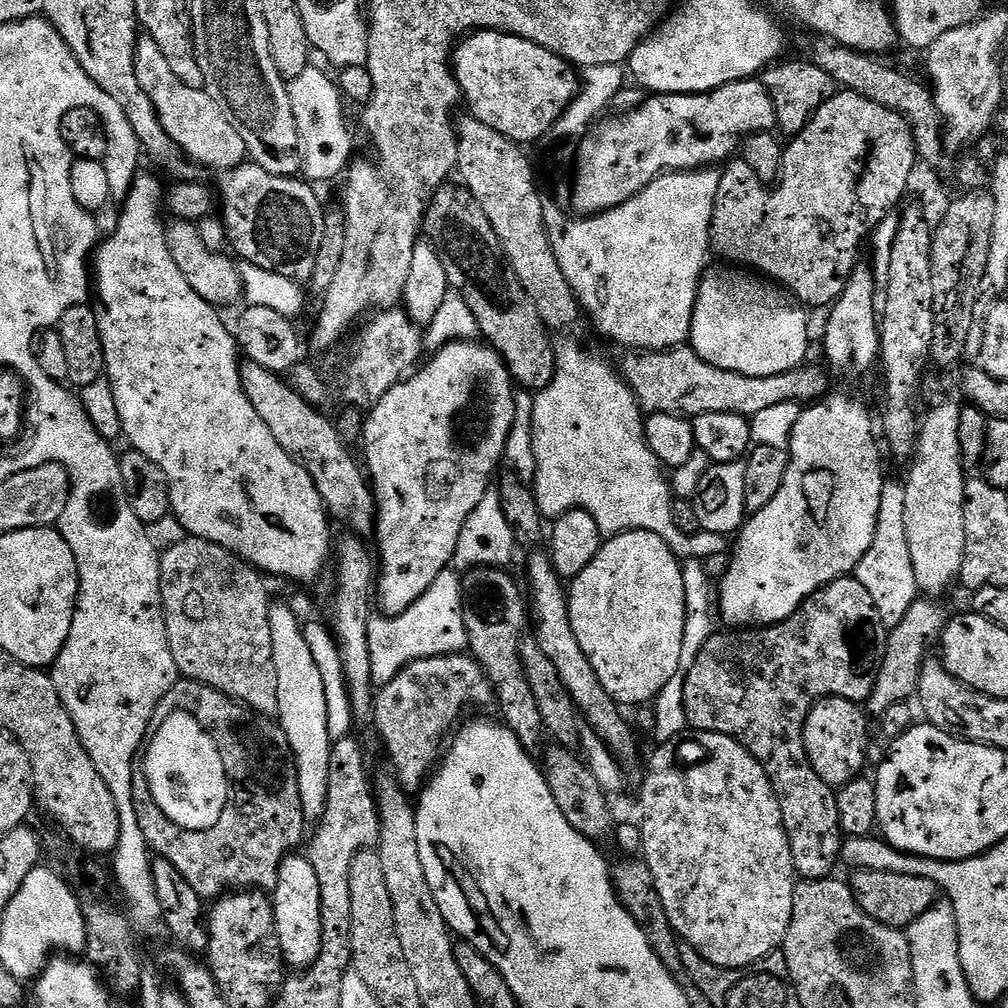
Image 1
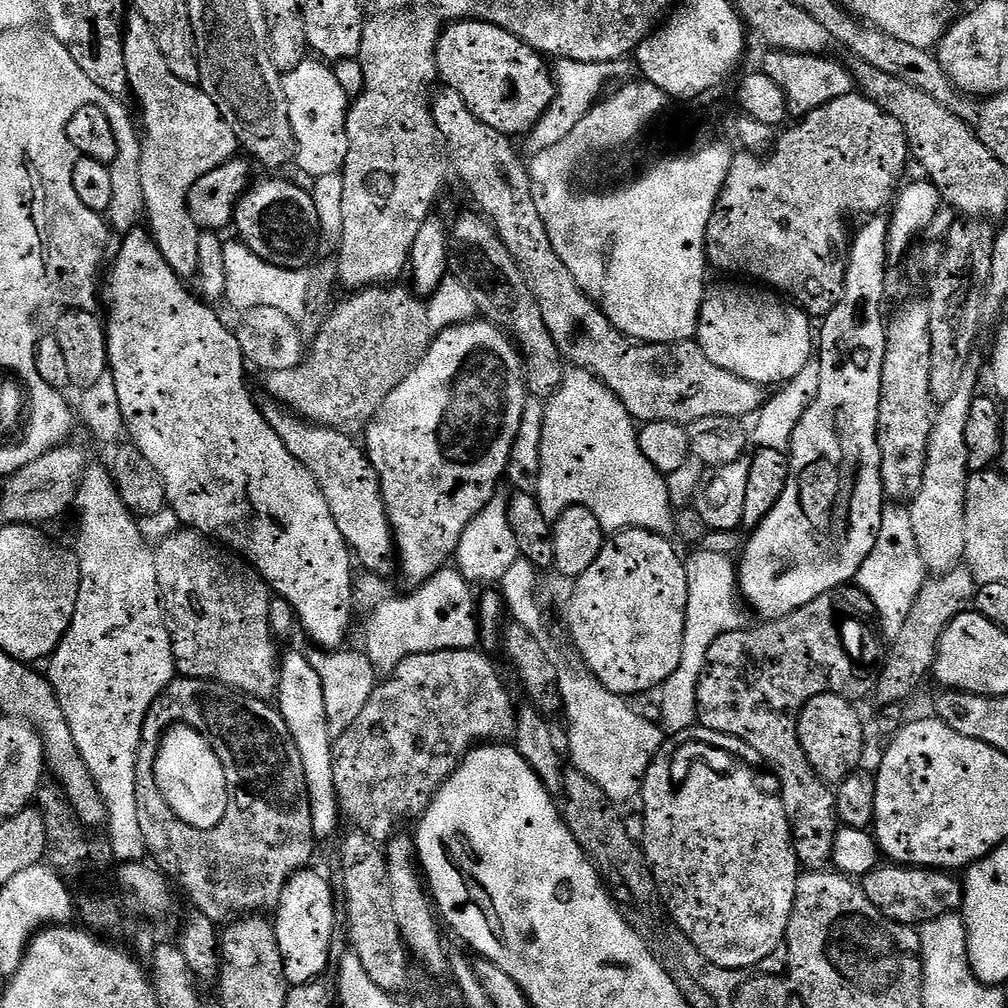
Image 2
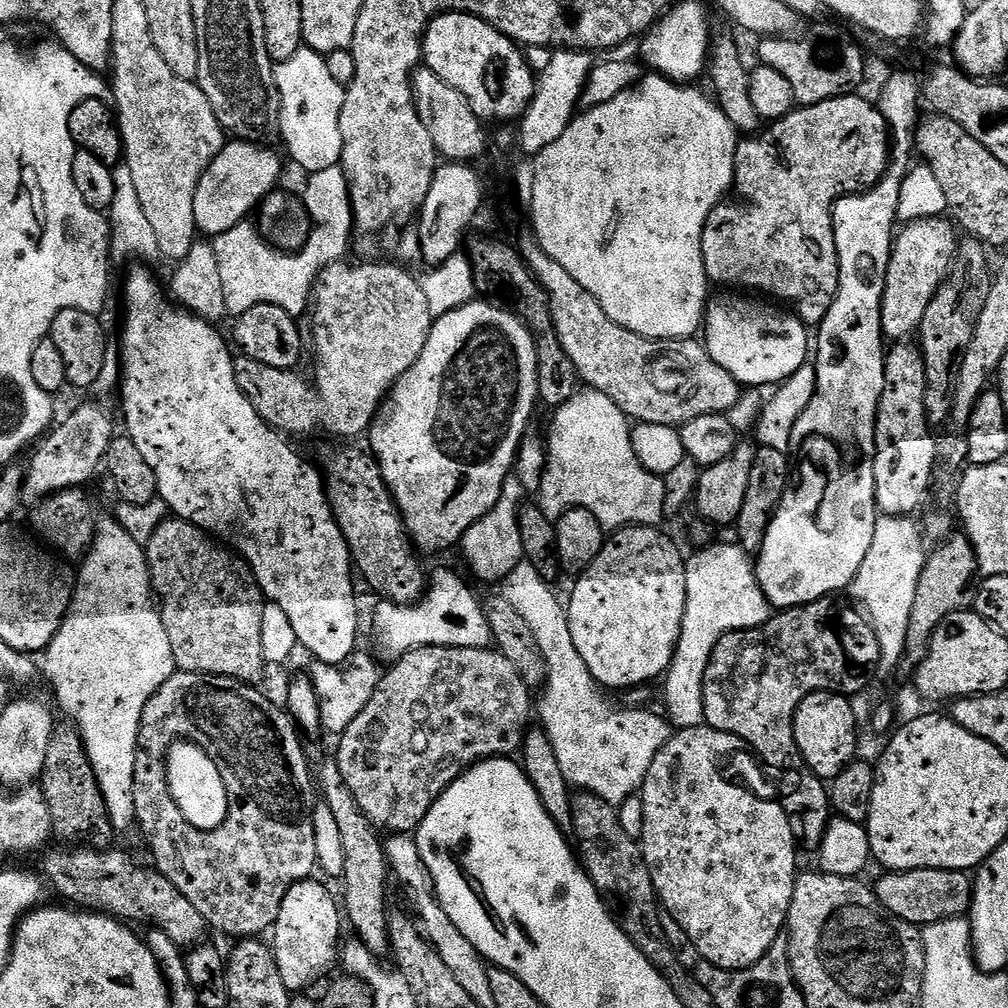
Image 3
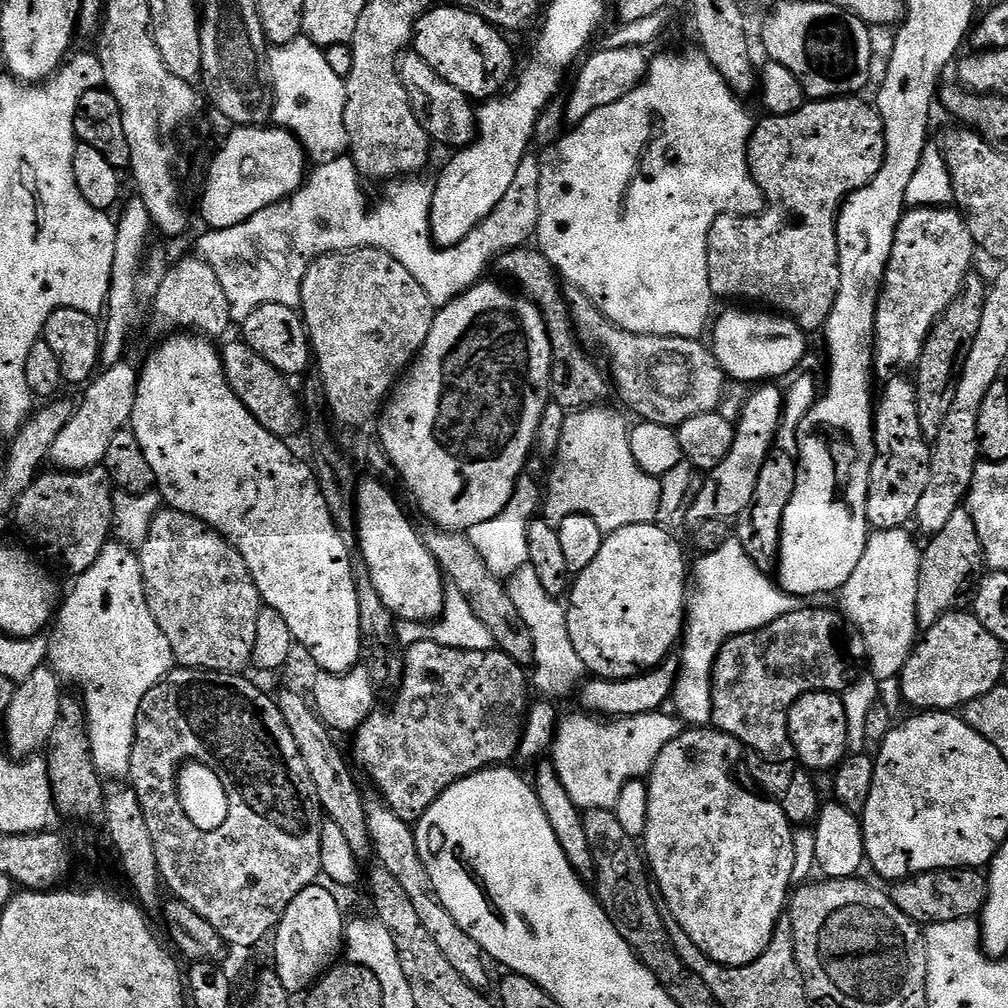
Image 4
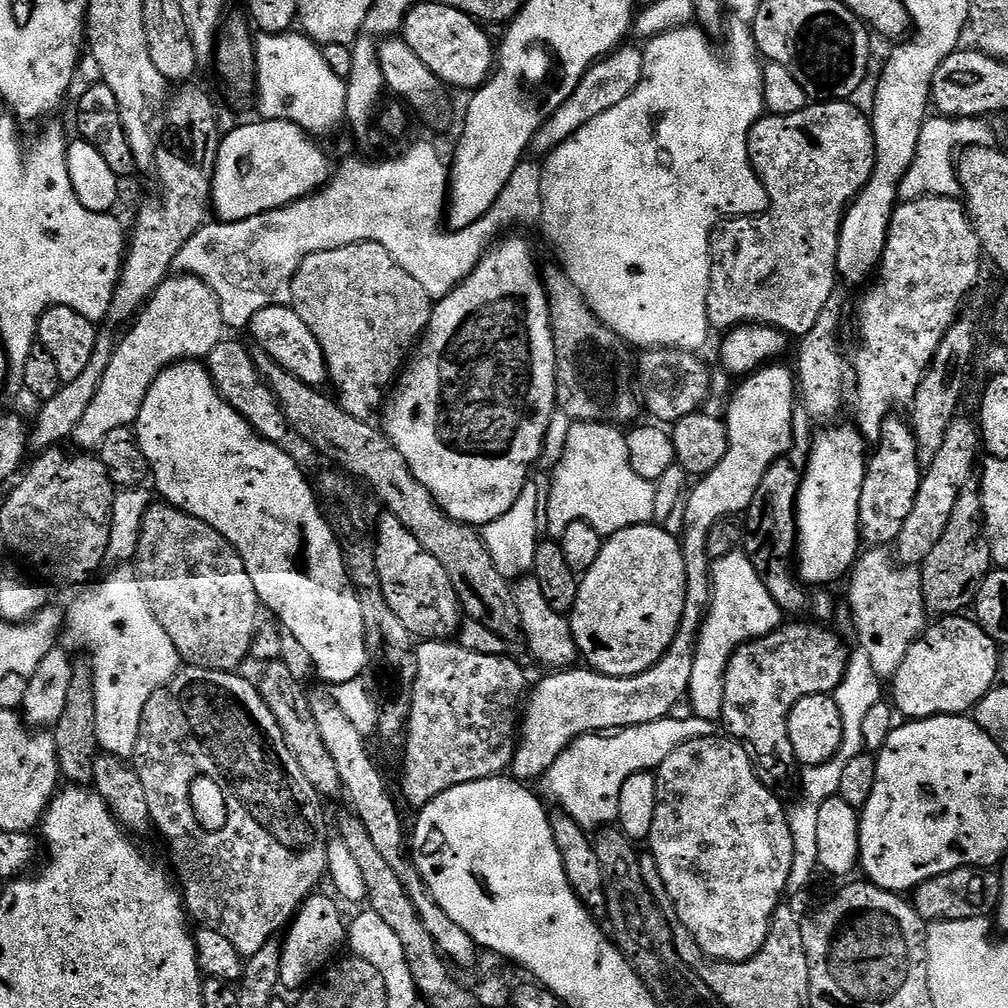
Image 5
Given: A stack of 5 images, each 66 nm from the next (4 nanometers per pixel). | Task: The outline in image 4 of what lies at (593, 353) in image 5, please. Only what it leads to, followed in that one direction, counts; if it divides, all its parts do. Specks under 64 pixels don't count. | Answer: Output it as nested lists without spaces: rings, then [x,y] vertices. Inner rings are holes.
[[[525,246],[523,248],[513,248],[510,252],[501,252],[494,261],[494,268],[497,268],[502,275],[509,276],[517,284],[515,287],[527,296],[542,314],[552,347],[550,396],[555,407],[557,404],[560,408],[568,408],[564,410],[579,410],[603,405],[608,392],[610,396],[609,377],[605,375],[602,368],[602,373],[600,373],[599,366],[588,357],[591,355],[576,336],[576,327],[572,324],[572,315],[568,309],[566,292],[563,287],[560,289],[562,280],[553,264],[535,247]]]

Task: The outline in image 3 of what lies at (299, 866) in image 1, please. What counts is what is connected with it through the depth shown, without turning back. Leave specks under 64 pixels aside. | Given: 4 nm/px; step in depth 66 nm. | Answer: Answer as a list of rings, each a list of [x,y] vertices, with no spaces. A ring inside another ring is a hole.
[[[316,878],[290,886],[286,898],[282,898],[282,910],[278,910],[270,939],[278,962],[278,974],[282,974],[289,994],[307,993],[312,990],[308,988],[314,987],[335,964],[337,967],[342,952],[340,920],[342,924],[342,908],[337,897],[335,900],[331,890],[319,884]]]

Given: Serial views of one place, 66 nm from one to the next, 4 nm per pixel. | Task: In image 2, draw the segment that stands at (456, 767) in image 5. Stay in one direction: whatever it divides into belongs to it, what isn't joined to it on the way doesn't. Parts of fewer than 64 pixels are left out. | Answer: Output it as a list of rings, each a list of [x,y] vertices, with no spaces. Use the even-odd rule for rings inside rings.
[[[475,647],[470,648],[447,648],[437,652],[423,652],[407,656],[404,661],[392,671],[391,676],[381,679],[376,684],[369,701],[363,707],[362,712],[355,719],[354,724],[340,737],[334,740],[332,745],[332,762],[334,764],[334,790],[341,813],[359,831],[365,832],[367,836],[377,842],[390,840],[397,831],[396,828],[403,820],[412,819],[419,821],[424,812],[432,804],[432,800],[440,792],[440,788],[456,772],[460,761],[472,751],[473,748],[483,745],[485,742],[508,742],[516,734],[516,713],[518,704],[512,701],[512,692],[500,673],[500,668],[491,660],[489,653],[484,650],[478,651]]]

